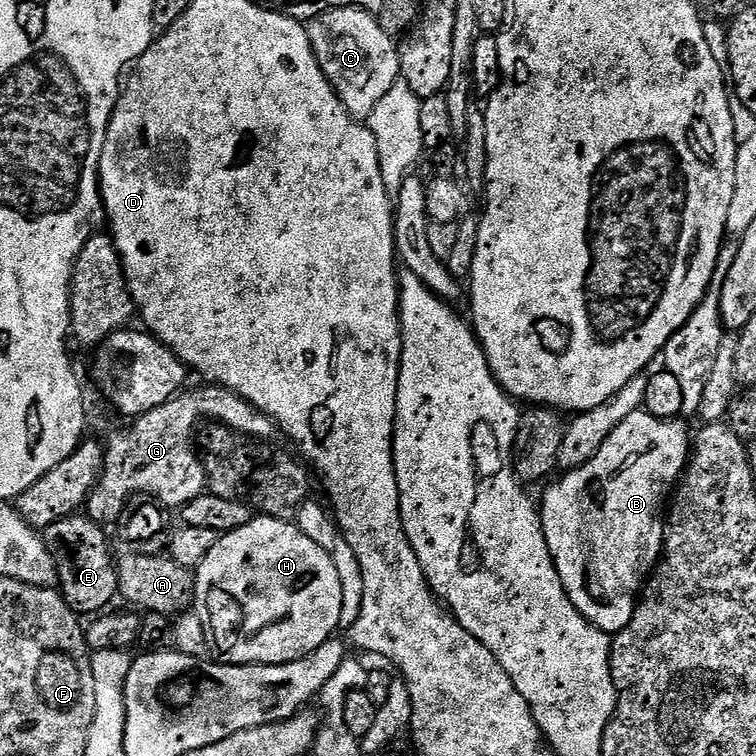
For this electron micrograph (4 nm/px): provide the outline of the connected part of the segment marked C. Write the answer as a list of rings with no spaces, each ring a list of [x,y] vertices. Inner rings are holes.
[[[331,8],[329,12],[323,12],[321,16],[307,21],[310,46],[318,58],[318,66],[322,66],[322,74],[330,82],[330,86],[338,94],[338,98],[344,104],[344,108],[355,120],[367,121],[369,114],[386,98],[386,94],[401,79],[400,49],[397,41],[382,30],[382,26],[376,21],[376,17],[364,11],[363,8]]]

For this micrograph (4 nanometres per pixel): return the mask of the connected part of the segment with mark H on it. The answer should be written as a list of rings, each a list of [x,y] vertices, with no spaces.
[[[263,514],[257,515],[246,526],[242,526],[238,530],[233,532],[225,532],[214,542],[214,550],[210,550],[210,554],[206,554],[206,558],[202,558],[202,562],[196,569],[194,569],[194,612],[203,621],[206,622],[207,635],[210,637],[210,648],[214,653],[216,652],[215,659],[222,664],[289,664],[295,660],[302,660],[304,657],[310,655],[311,652],[317,652],[317,650],[324,645],[328,640],[333,639],[337,635],[336,627],[342,624],[342,582],[340,581],[340,575],[338,570],[334,566],[332,561],[332,553],[322,550],[322,546],[318,546],[318,542],[310,542],[310,538],[306,538],[306,534],[302,534],[302,530],[297,528],[295,523],[286,520],[275,520],[273,516],[266,516]]]

